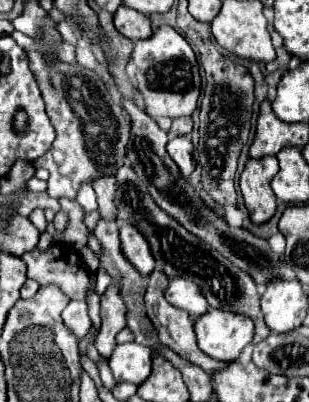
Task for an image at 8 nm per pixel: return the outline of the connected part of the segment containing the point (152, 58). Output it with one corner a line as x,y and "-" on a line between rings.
163,24
161,28
157,28
157,32
151,38
139,40
133,48
131,58
137,66
137,74
135,74
137,88
143,94
145,110
151,118
159,118
159,116
179,118
179,116
193,114
201,90
199,66
191,46
175,28

